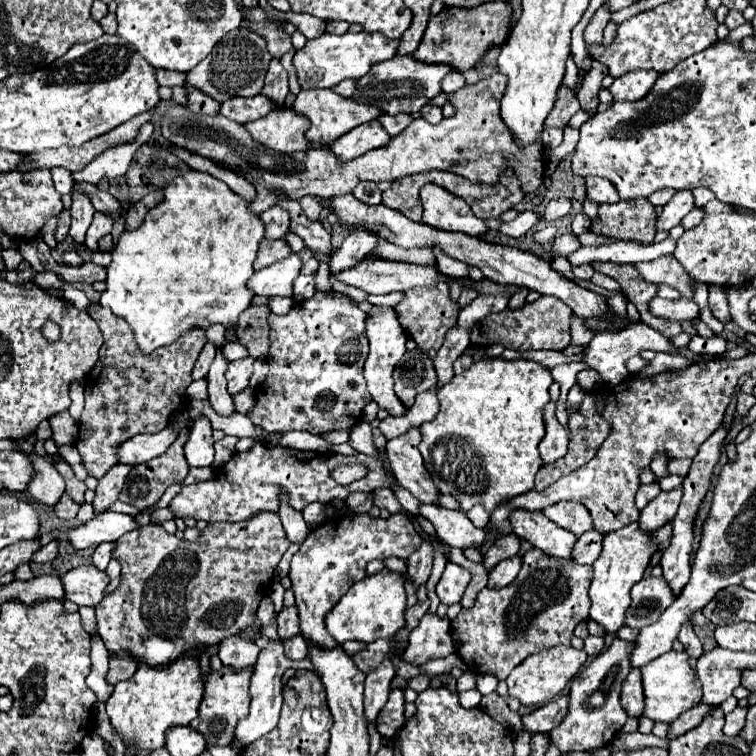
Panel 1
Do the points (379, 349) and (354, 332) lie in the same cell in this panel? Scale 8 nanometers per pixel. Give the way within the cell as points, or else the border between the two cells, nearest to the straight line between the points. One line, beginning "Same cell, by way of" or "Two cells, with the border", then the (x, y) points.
Two cells, with the border (367, 315), (365, 331), (369, 342), (369, 351), (363, 367), (363, 373), (367, 380), (368, 392), (370, 392), (373, 400)

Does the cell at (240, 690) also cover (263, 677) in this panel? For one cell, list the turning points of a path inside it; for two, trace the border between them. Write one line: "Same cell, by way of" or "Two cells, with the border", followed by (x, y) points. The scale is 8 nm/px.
Two cells, with the border (232, 744), (231, 739), (233, 738), (234, 728), (249, 712), (253, 667)

